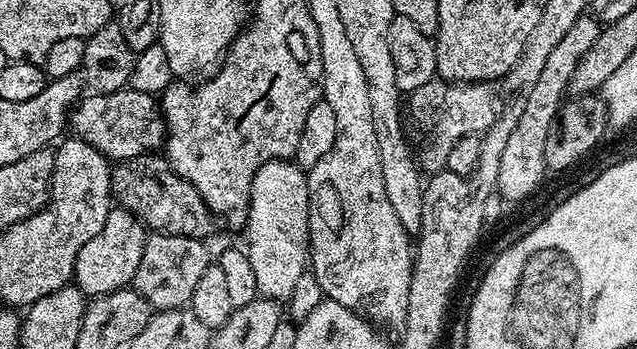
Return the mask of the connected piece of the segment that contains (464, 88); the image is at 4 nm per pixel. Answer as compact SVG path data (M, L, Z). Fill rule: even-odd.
M435 77L428 85L420 85L420 89L409 92L408 123L418 134L416 155L427 172L442 171L448 161L448 153L452 153L452 147L458 141L464 141L469 135L481 136L498 122L500 110L492 88L485 83L452 83Z

